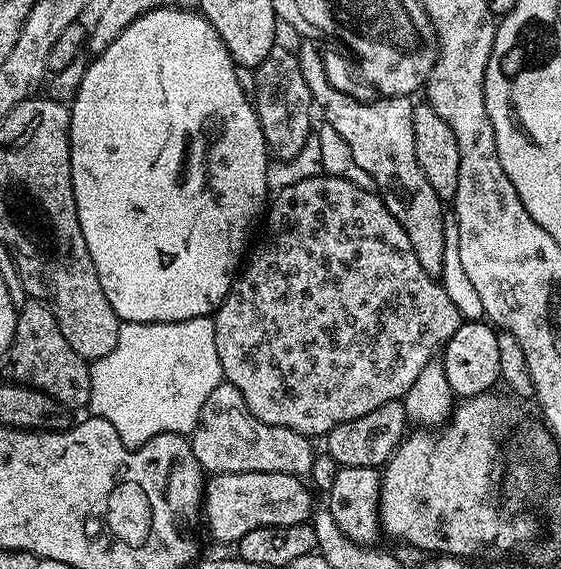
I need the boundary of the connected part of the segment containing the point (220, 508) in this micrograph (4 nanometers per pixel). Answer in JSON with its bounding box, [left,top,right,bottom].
[204,472,315,546]

